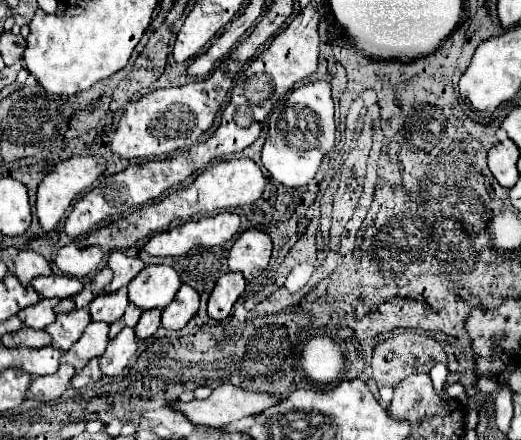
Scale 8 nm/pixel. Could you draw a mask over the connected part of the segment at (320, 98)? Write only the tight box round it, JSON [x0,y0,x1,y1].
[262,82,336,188]

